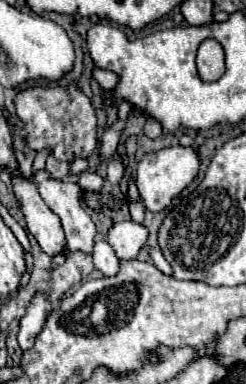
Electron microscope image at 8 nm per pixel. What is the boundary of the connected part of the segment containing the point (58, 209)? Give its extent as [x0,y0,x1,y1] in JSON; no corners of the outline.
[33,169,95,251]

